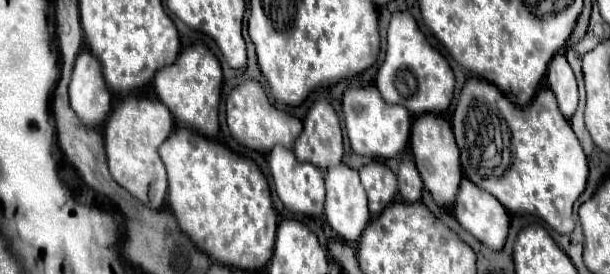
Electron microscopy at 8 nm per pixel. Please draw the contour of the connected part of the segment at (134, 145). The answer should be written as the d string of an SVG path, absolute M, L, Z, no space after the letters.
M132 93L110 115L104 125L104 143L110 175L130 195L138 197L150 209L160 209L166 201L166 169L158 155L158 147L174 129L174 119L166 105L156 97Z

